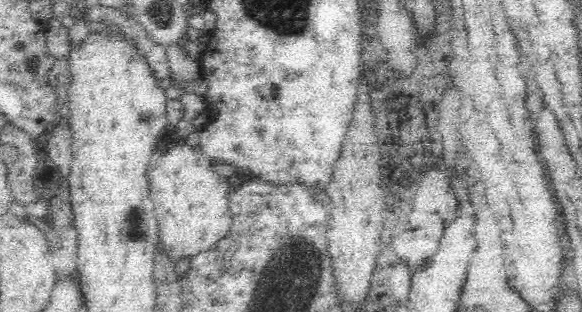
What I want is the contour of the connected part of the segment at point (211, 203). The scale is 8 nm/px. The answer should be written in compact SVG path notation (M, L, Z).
M181 141L177 145L168 144L165 151L151 161L151 167L147 171L150 198L157 218L157 229L160 230L159 240L162 249L176 261L180 258L191 258L213 247L228 234L231 227L229 194L234 183L233 180L220 176L214 169L214 165L215 162L202 151L200 145L189 146Z

